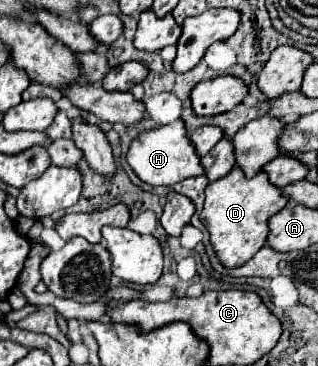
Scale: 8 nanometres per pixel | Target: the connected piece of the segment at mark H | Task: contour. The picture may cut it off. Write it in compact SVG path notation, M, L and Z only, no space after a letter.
M182 119L138 135L128 151L128 165L144 183L150 185L174 185L182 179L202 175L200 159L202 157L198 155L198 151L194 151L194 145L190 143L186 131L186 123L182 123Z

